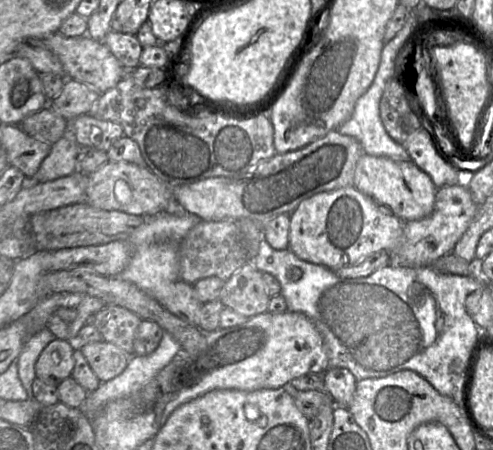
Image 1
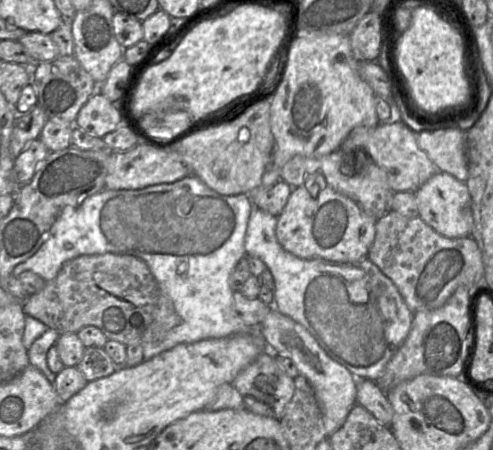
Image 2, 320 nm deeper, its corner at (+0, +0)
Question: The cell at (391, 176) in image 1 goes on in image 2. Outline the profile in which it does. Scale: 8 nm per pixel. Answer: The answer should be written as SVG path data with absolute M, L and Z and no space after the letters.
M437 171L414 194L418 216L433 230L447 238L470 237L473 216L471 196L465 182L459 181L448 173Z

